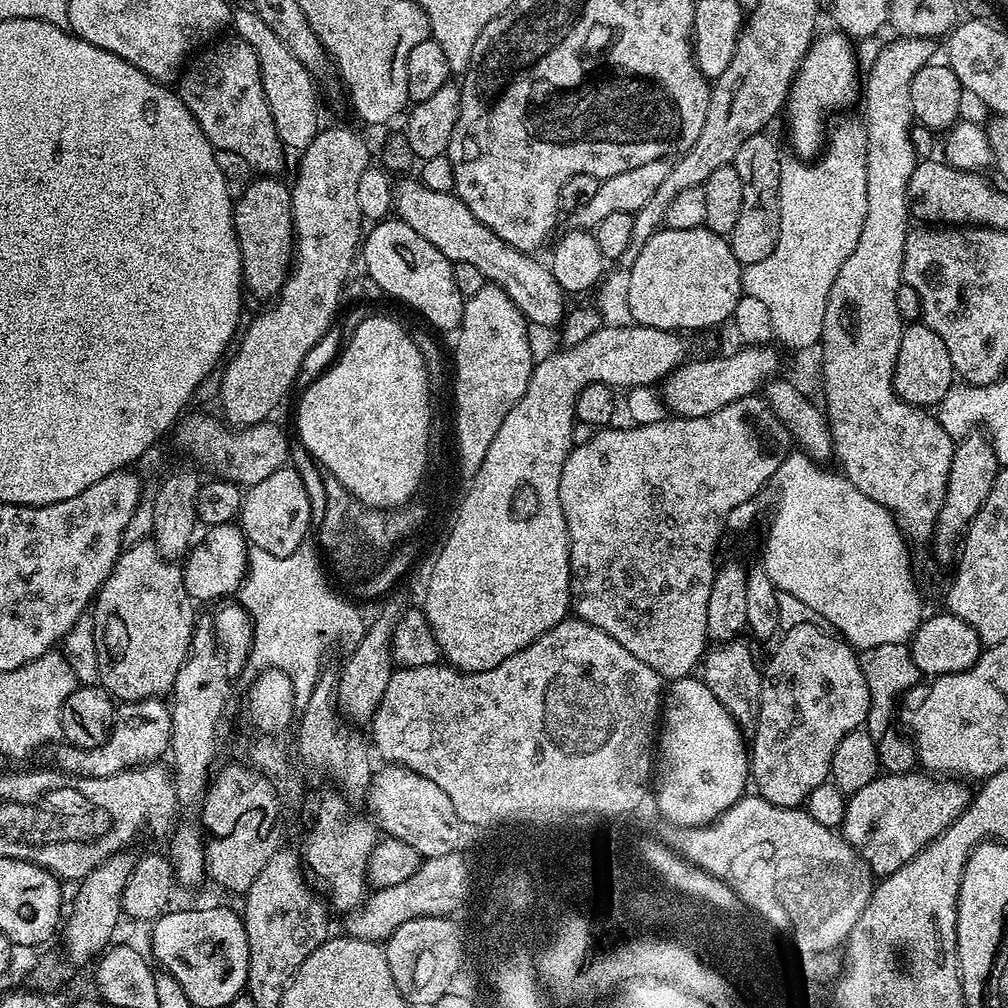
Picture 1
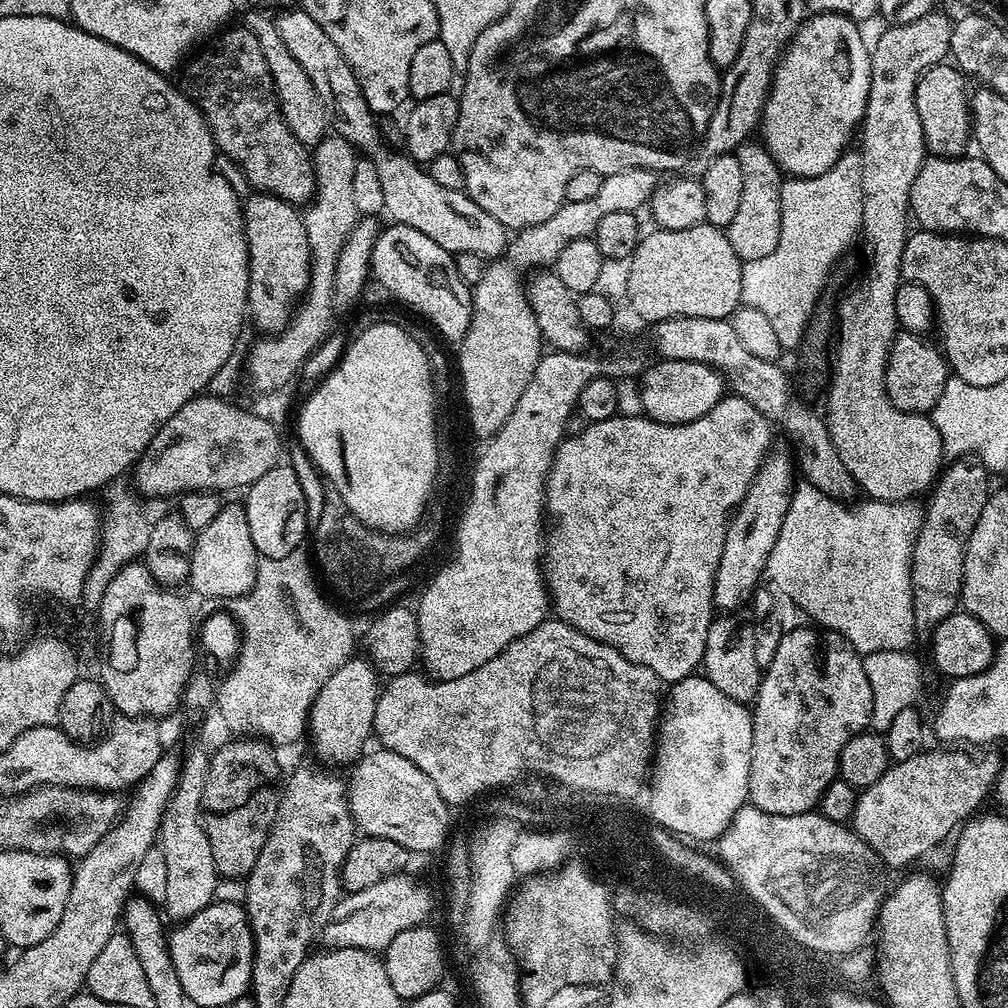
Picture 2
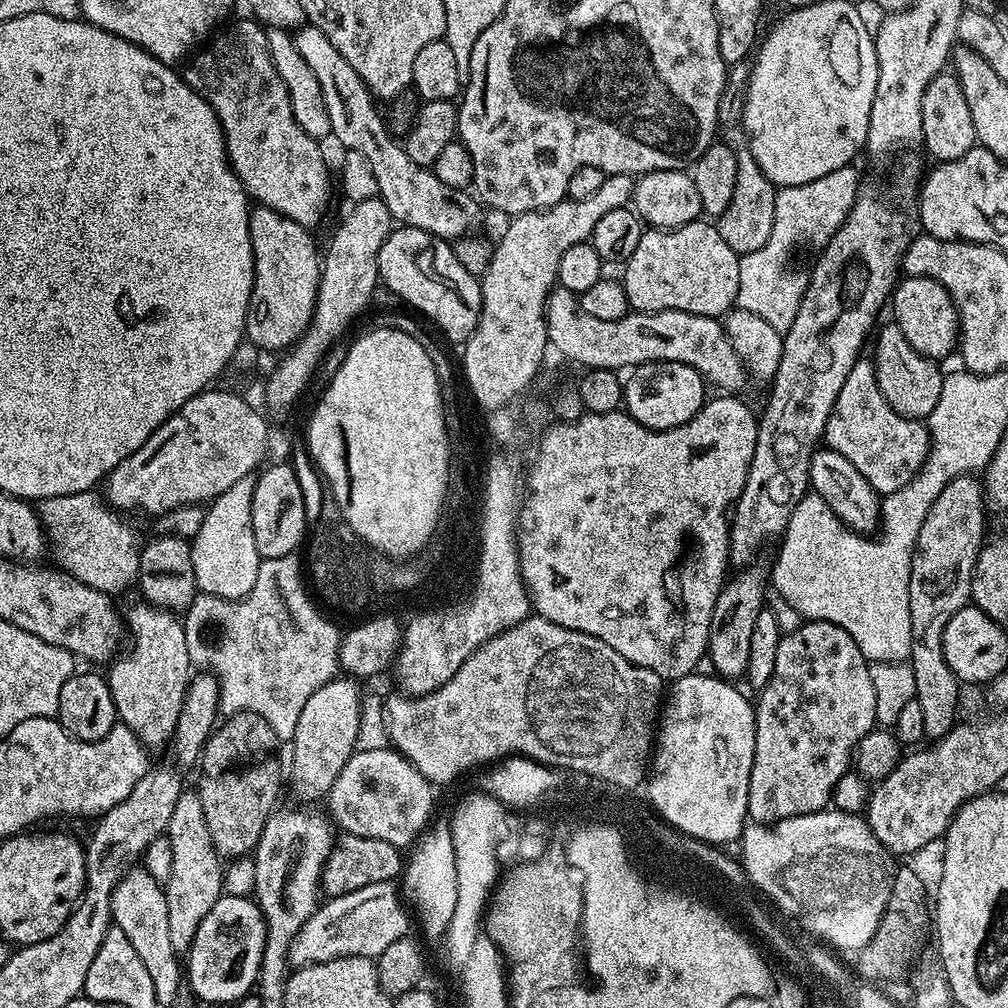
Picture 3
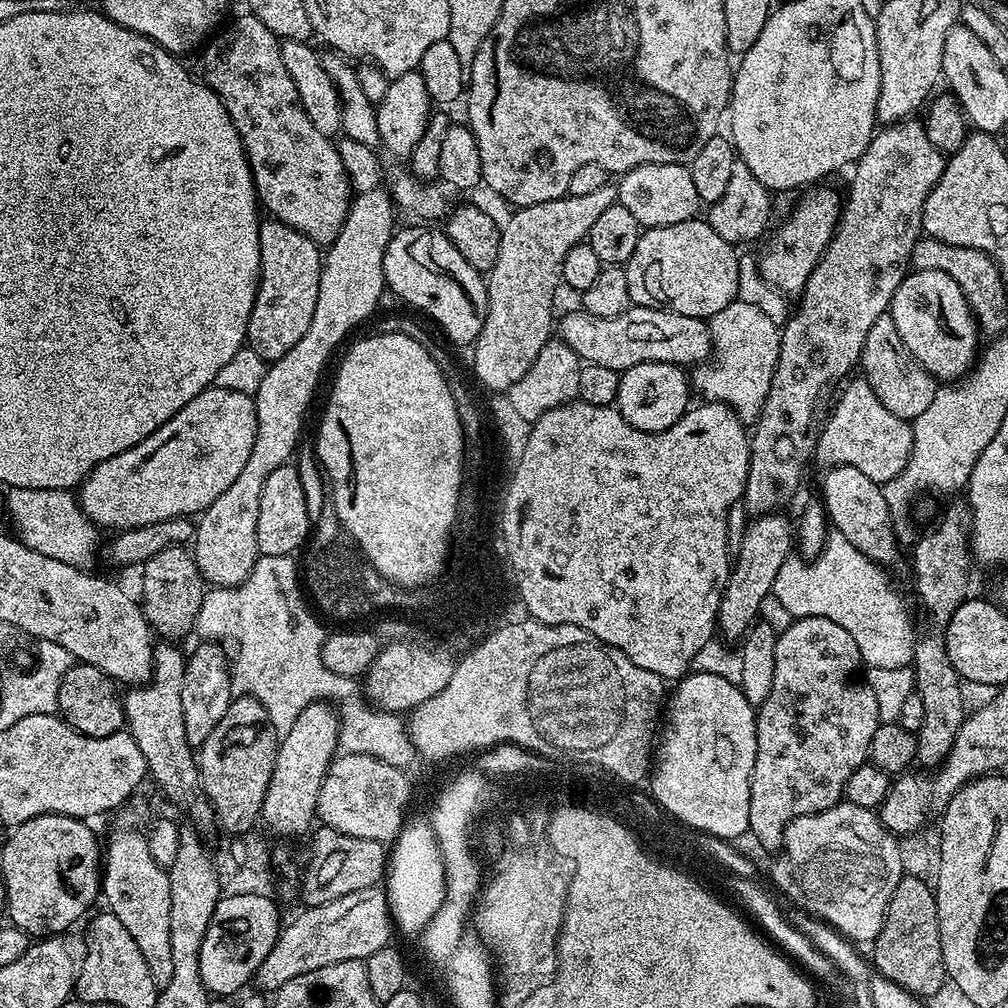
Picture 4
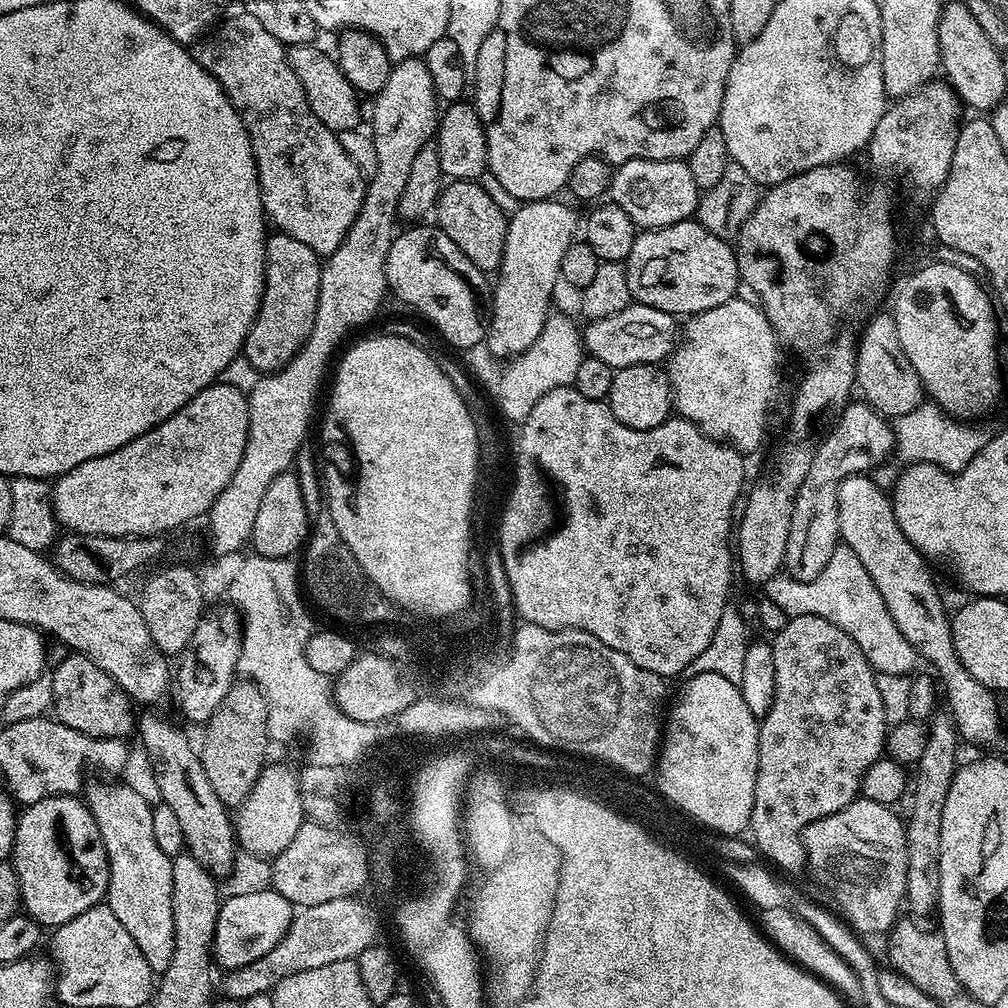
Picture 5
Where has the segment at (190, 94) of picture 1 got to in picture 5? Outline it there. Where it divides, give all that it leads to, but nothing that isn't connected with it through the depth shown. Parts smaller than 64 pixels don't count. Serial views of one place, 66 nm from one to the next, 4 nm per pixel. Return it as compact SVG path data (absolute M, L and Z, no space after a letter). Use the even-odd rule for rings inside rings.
M243 10L237 11L237 13L237 16L230 17L231 15L229 15L223 22L217 24L211 35L199 45L199 48L201 48L200 52L198 51L198 59L203 68L220 83L222 90L230 98L234 110L238 110L238 118L242 118L242 126L246 126L246 134L250 138L252 153L256 159L262 206L264 207L265 217L270 221L271 227L275 231L284 232L290 238L298 238L298 242L303 242L304 245L310 246L310 250L314 250L317 256L327 258L334 250L338 250L342 238L346 238L350 226L354 226L354 218L358 218L358 210L362 210L366 178L358 170L358 166L354 166L354 162L350 162L350 157L346 154L346 150L342 150L342 142L339 135L331 132L326 126L322 126L322 122L318 122L314 110L310 110L310 102L306 98L306 90L302 90L302 82L298 82L298 74L294 74L294 70L290 66L285 45L280 44L278 38L274 38L274 34L270 34L270 30L264 29L262 22L258 22L258 18L254 18L250 13Z

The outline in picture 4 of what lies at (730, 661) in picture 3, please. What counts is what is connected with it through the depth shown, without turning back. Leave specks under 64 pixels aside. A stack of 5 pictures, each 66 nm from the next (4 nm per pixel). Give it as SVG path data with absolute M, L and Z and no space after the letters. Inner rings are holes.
M784 514L758 516L749 521L740 540L740 549L737 552L735 549L734 563L716 615L719 631L724 631L723 639L728 642L739 641L757 623L762 598L772 594L774 578L778 578L778 570L782 570L782 562L790 559L794 552L794 524Z

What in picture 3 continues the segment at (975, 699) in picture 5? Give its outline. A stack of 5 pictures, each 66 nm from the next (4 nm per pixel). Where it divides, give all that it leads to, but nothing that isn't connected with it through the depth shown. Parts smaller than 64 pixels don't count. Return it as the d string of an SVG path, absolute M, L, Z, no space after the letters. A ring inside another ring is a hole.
M827 446L821 447L810 458L808 482L811 491L816 491L821 502L828 507L825 509L831 515L837 516L853 532L872 534L879 529L881 497L876 496L877 489L860 473L855 460L842 458L842 454Z

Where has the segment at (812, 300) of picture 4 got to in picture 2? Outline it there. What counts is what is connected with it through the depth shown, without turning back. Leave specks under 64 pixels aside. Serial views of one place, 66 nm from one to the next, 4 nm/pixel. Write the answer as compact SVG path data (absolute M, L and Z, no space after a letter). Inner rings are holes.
M769 451L764 457L763 464L750 482L746 498L742 498L728 522L726 538L722 542L722 558L718 558L718 570L714 574L712 595L713 609L724 614L735 613L740 610L736 608L743 604L745 607L751 601L753 592L765 575L770 550L774 550L774 542L778 542L778 530L782 530L786 510L792 501L792 490L798 483L798 468L793 457L776 451Z

